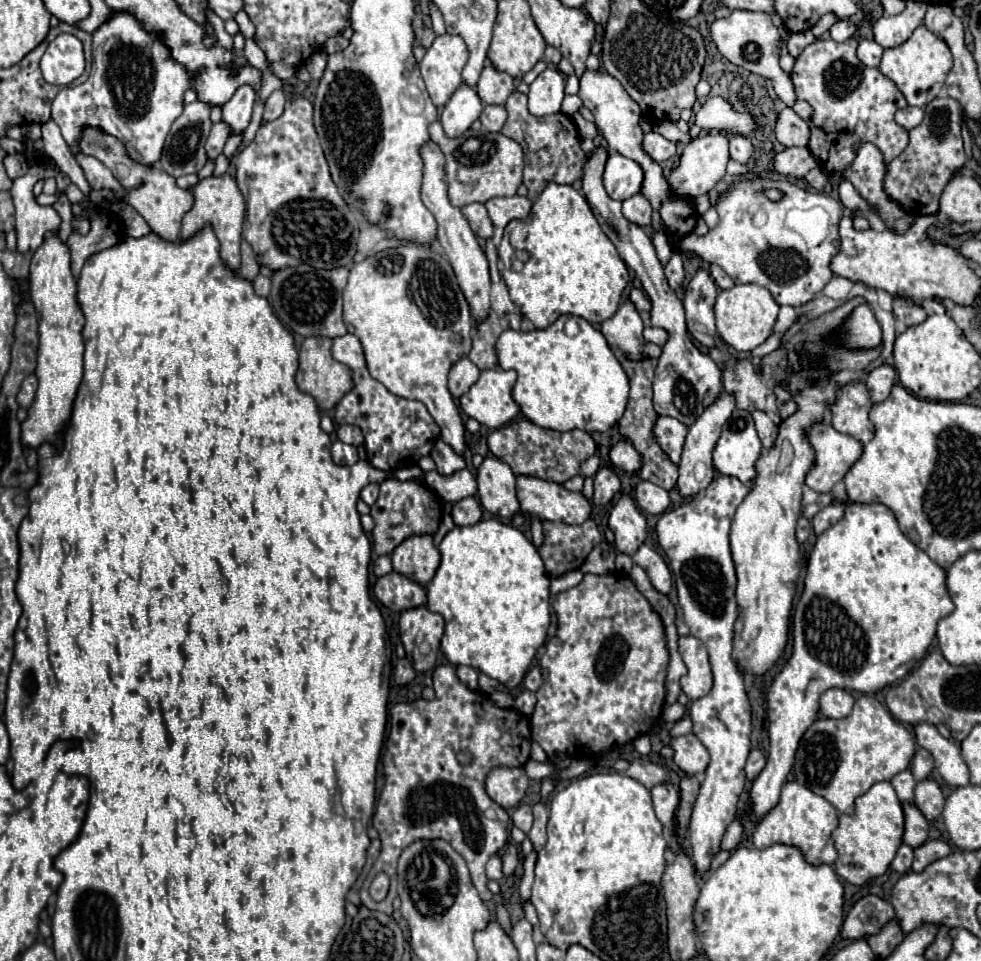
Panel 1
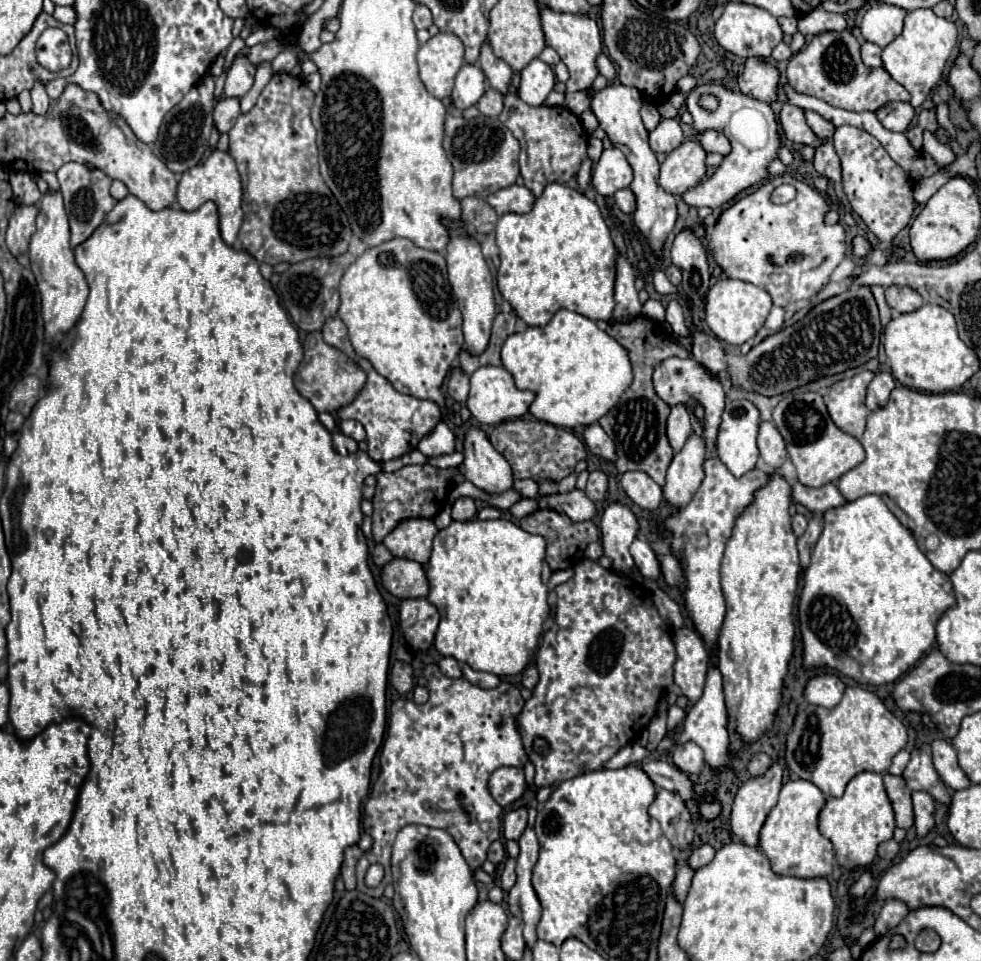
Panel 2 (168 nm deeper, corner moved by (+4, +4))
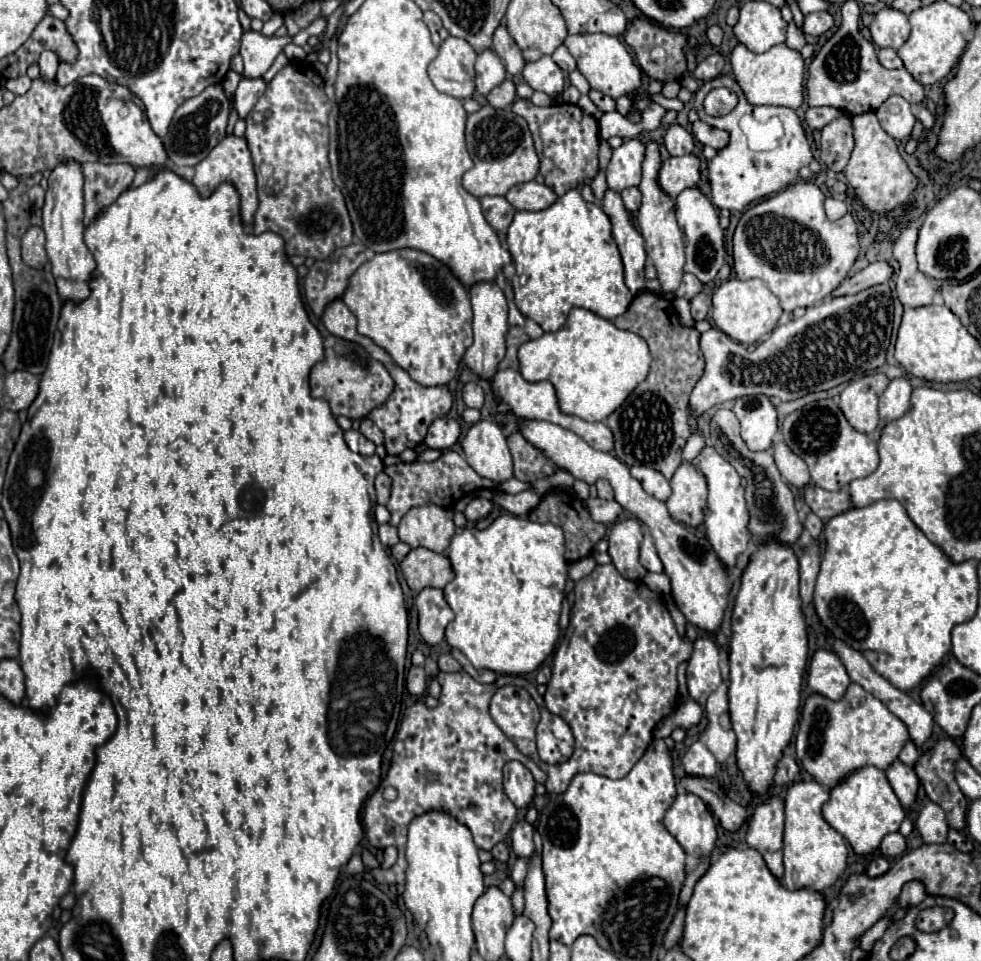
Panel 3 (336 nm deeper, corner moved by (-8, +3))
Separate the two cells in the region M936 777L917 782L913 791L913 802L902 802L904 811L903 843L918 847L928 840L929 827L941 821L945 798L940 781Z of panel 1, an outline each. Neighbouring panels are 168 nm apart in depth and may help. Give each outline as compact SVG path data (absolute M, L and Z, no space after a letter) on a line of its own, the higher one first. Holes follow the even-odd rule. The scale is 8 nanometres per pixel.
M936 777L924 779L917 782L915 791L913 791L913 803L924 814L924 818L931 824L941 821L942 812L945 806L945 798L941 790L940 781L934 781Z
M902 802L904 811L904 833L903 843L910 847L918 847L928 840L929 827L931 823L924 818L913 802Z

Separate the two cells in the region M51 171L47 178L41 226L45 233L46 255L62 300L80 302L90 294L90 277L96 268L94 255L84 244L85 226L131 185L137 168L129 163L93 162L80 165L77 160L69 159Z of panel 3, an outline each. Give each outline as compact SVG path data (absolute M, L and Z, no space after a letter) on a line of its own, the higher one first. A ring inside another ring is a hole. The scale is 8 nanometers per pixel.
M74 159L65 160L51 171L47 178L41 226L45 233L46 255L62 300L80 302L90 294L90 277L96 268L94 255L84 244L84 173L80 163Z
M101 162L81 165L84 173L84 225L89 225L103 208L107 208L121 192L134 181L137 168L129 163L104 164Z

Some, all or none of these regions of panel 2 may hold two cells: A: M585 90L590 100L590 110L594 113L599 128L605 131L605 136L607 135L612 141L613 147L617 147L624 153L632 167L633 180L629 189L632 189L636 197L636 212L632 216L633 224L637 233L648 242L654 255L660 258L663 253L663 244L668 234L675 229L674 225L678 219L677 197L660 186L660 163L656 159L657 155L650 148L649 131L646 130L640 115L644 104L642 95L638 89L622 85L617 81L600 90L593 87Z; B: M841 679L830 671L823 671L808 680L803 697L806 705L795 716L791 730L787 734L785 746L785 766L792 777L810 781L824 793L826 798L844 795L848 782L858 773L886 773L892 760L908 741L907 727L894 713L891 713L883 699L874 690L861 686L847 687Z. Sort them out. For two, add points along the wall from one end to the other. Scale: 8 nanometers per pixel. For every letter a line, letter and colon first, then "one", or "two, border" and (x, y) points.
A: one
B: two, border (847, 687), (839, 701), (831, 708), (806, 703)

